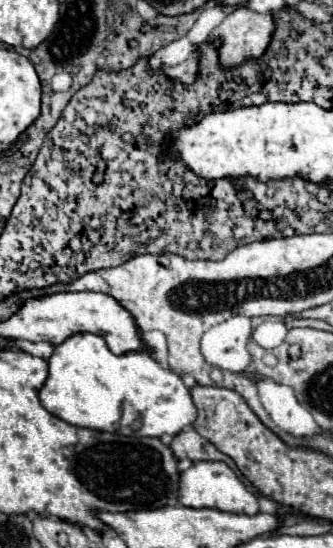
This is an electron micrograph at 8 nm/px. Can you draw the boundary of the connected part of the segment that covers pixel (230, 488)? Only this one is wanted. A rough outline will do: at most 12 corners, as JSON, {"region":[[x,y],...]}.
{"region":[[224,461],[180,473],[178,503],[256,515],[258,499]]}

